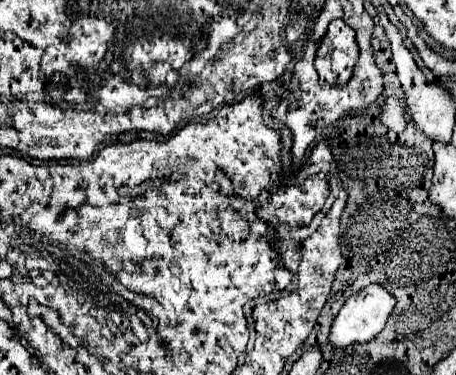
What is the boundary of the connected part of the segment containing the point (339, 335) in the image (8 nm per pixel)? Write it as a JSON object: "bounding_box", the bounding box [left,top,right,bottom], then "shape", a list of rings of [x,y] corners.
{"bounding_box":[331,285,395,349],"shape":[[[369,285],[355,293],[333,319],[331,349],[347,349],[349,339],[373,339],[383,329],[393,307],[395,299],[381,285]]]}

